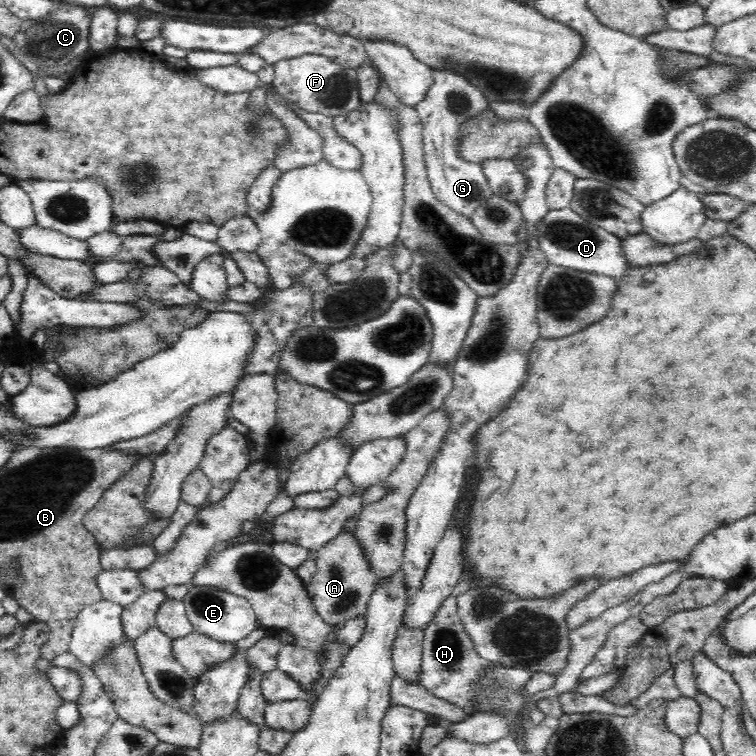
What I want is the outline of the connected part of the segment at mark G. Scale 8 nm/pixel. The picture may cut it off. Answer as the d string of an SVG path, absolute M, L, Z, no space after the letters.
M434 70L434 84L426 98L416 104L419 119L423 126L424 160L428 178L436 197L445 204L471 218L482 204L495 195L484 174L482 163L469 161L462 156L462 126L489 110L489 102L484 95L465 78L453 72Z

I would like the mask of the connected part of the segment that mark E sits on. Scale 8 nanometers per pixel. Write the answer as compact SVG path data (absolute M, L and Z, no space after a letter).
M192 586L183 598L186 614L194 625L194 630L214 640L238 642L248 638L259 627L258 617L246 598L206 586Z

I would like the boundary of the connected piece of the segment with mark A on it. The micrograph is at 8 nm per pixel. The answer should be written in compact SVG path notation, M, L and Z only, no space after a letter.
M340 532L316 553L317 571L305 587L322 622L336 627L354 616L365 615L370 598L374 594L375 582L371 568L361 554L355 533Z

